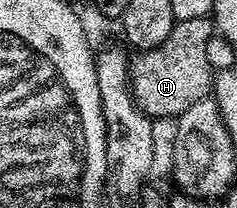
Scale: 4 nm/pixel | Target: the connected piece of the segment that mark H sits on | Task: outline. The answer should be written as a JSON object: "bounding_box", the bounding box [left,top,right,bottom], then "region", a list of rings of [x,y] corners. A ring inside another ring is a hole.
{"bounding_box":[130,17,214,120],"region":[[[207,17],[177,21],[170,36],[158,48],[133,53],[130,58],[130,89],[136,106],[153,120],[179,119],[213,89],[214,69],[208,63],[208,41],[214,26]]]}

